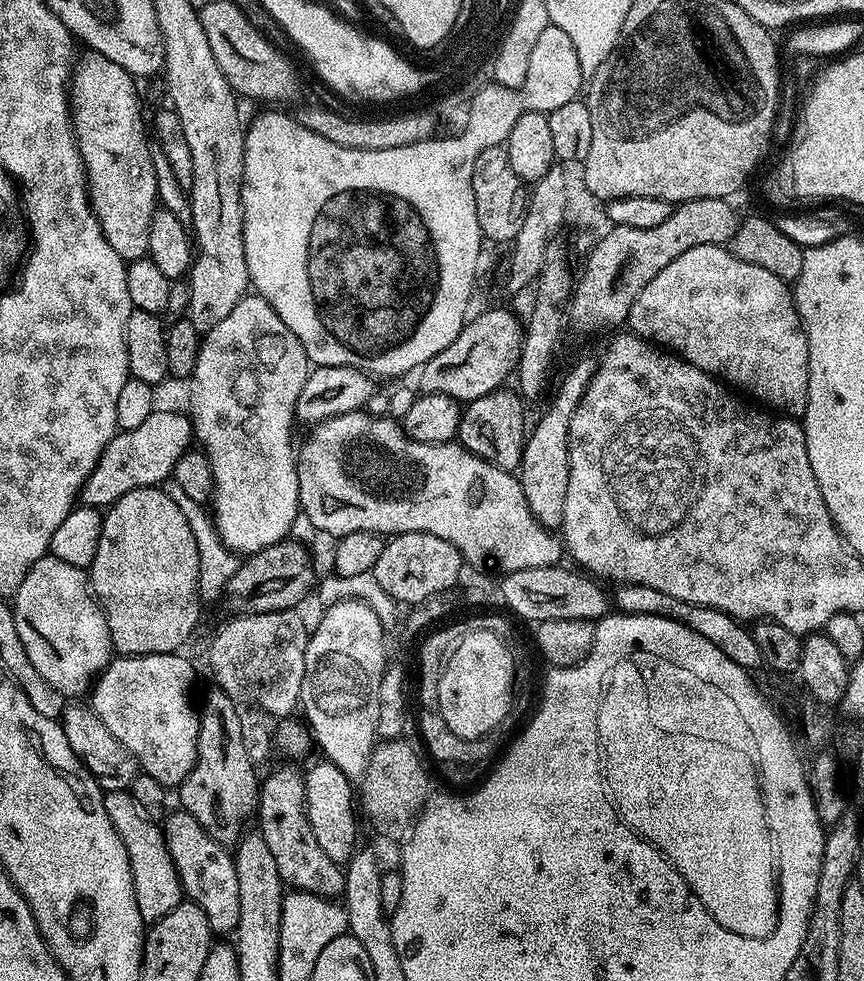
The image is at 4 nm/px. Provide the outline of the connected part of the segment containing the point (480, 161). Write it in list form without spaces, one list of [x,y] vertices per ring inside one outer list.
[[[503,147],[487,148],[478,154],[474,162],[474,210],[478,210],[478,226],[481,237],[485,241],[493,240],[496,244],[511,245],[519,230],[522,229],[526,205],[526,184],[518,174],[514,174],[514,166],[510,166],[510,158]]]

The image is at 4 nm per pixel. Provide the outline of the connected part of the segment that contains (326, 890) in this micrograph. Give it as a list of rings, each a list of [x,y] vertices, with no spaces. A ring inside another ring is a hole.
[[[276,768],[268,777],[263,777],[260,786],[260,802],[258,805],[258,817],[260,824],[258,831],[270,846],[270,854],[274,857],[274,863],[278,866],[280,879],[289,889],[298,892],[309,892],[329,898],[336,898],[344,891],[344,868],[327,856],[318,846],[318,838],[314,838],[314,830],[310,830],[308,811],[304,805],[304,778],[300,770],[294,768]]]

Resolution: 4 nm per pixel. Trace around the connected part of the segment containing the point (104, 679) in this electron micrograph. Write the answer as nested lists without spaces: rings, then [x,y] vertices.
[[[167,652],[149,656],[121,655],[108,661],[90,689],[92,711],[98,714],[98,718],[102,718],[102,723],[110,730],[110,734],[114,734],[114,738],[118,738],[118,742],[122,742],[122,746],[126,746],[126,750],[134,754],[143,775],[154,778],[165,786],[180,785],[196,764],[200,713],[197,701],[196,704],[192,701],[192,683],[195,680],[196,672],[184,654]]]

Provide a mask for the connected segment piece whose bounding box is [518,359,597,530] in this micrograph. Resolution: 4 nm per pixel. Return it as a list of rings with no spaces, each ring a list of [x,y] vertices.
[[[576,360],[560,376],[556,384],[556,393],[552,401],[544,408],[544,413],[536,420],[536,429],[527,433],[524,441],[524,453],[520,459],[518,479],[522,486],[522,494],[526,494],[526,506],[530,506],[530,514],[538,518],[544,528],[556,530],[563,525],[566,510],[566,486],[570,482],[570,458],[568,457],[568,435],[570,434],[570,418],[574,418],[574,410],[579,406],[582,394],[588,389],[597,361]]]

